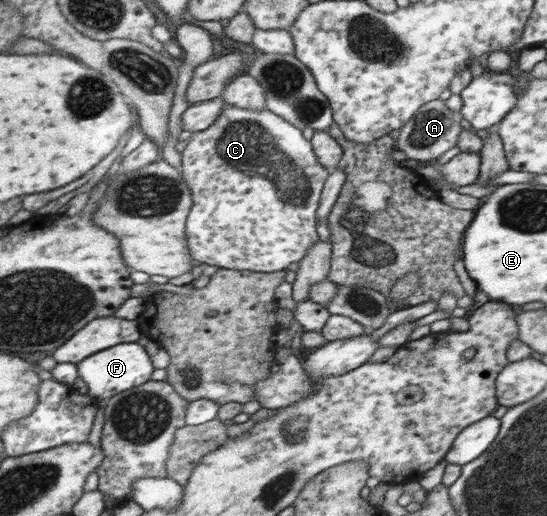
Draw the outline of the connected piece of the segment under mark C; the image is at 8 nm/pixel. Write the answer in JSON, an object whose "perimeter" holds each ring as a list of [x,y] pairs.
{"perimeter":[[[224,105],[220,116],[216,121],[202,131],[192,132],[188,138],[188,142],[182,150],[181,164],[179,170],[182,171],[182,179],[189,183],[190,190],[193,191],[193,202],[189,209],[189,215],[186,218],[186,237],[188,251],[192,253],[192,257],[203,264],[208,265],[208,270],[213,269],[229,269],[236,271],[254,271],[260,273],[277,272],[280,269],[286,269],[290,263],[301,261],[306,255],[306,251],[317,243],[319,237],[315,230],[317,224],[315,219],[315,211],[318,209],[319,197],[323,186],[323,181],[327,178],[329,172],[326,168],[318,163],[312,144],[301,134],[301,129],[294,127],[290,122],[281,119],[278,115],[267,110],[254,112],[252,110],[244,110],[234,106]]]}

